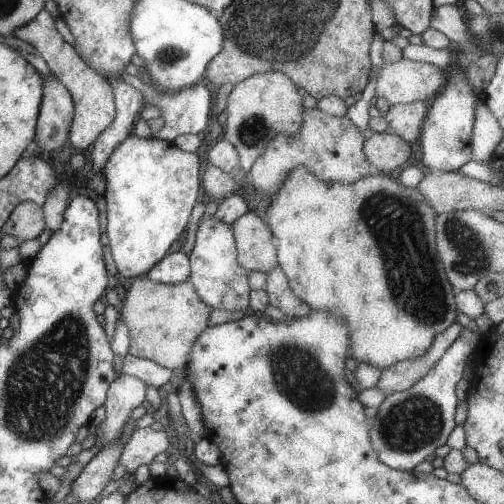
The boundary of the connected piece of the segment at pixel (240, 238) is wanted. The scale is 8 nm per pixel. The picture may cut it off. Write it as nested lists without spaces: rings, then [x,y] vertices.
[[[254,211],[231,224],[238,252],[238,264],[248,271],[268,274],[279,265],[279,242],[271,227]]]

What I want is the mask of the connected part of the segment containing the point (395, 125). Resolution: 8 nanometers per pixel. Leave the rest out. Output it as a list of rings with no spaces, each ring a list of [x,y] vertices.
[[[420,100],[392,105],[384,114],[389,132],[409,143],[416,140],[420,136],[420,126],[423,126],[424,121],[427,120],[426,108],[428,108],[426,102]]]

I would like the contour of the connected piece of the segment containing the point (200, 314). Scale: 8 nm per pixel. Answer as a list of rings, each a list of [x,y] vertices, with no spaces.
[[[133,278],[123,298],[122,322],[130,330],[128,354],[154,362],[172,371],[182,370],[191,358],[192,346],[208,327],[212,306],[204,304],[190,280],[180,284],[155,283],[149,278]]]

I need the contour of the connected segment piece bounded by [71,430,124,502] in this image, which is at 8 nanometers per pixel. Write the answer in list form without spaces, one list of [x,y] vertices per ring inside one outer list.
[[[123,431],[114,444],[104,446],[94,455],[80,475],[73,480],[71,492],[76,496],[76,500],[90,502],[98,499],[102,490],[109,484],[109,480],[112,480],[114,468],[120,462],[120,456],[124,450],[124,444],[121,443]]]

